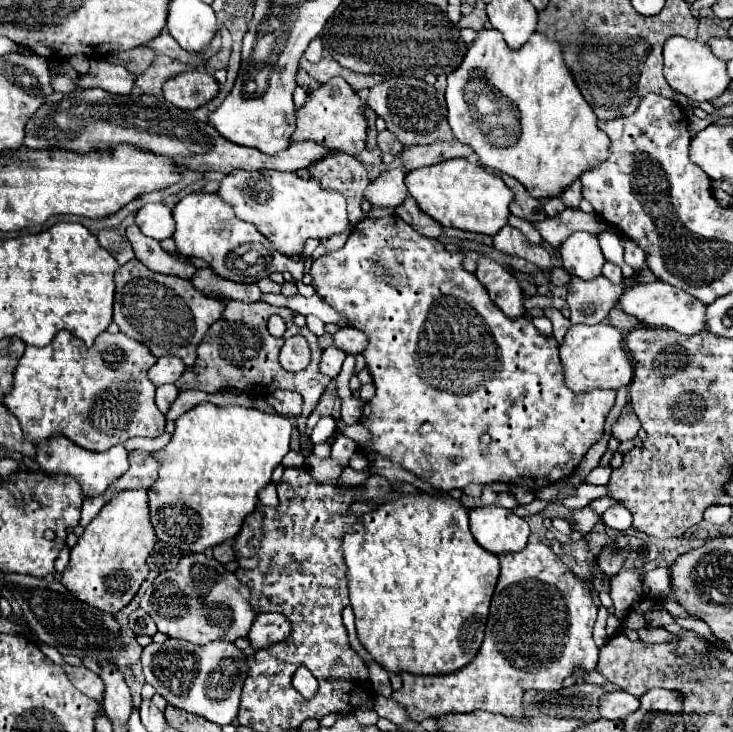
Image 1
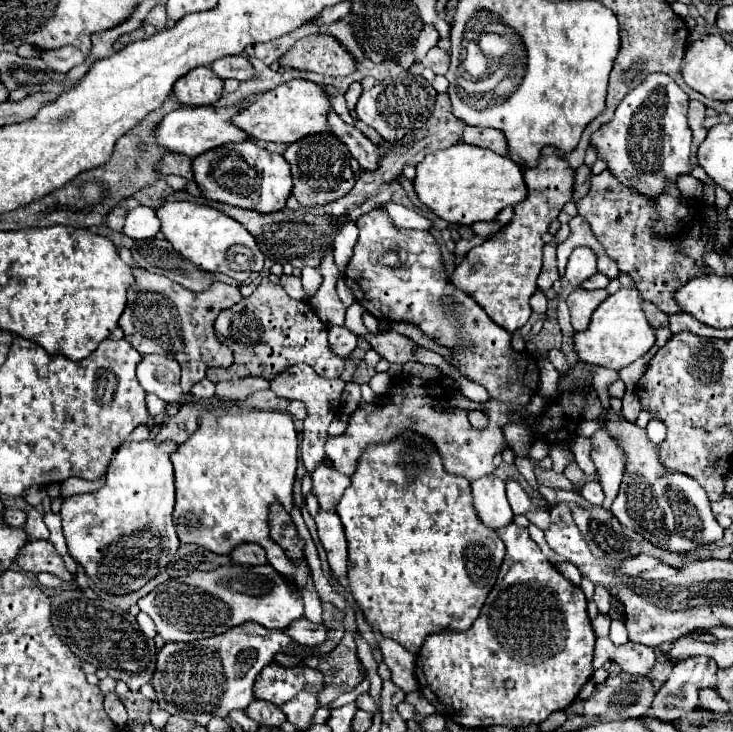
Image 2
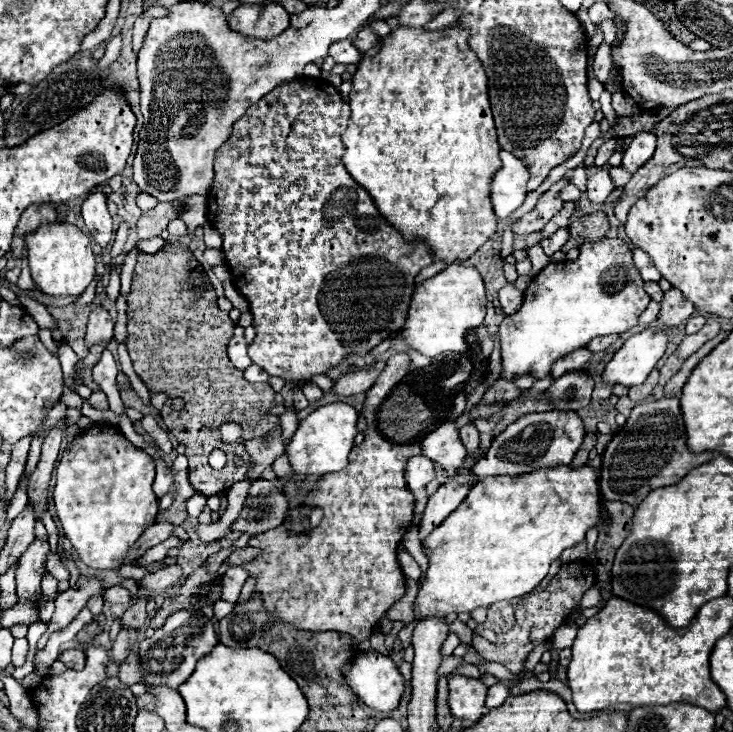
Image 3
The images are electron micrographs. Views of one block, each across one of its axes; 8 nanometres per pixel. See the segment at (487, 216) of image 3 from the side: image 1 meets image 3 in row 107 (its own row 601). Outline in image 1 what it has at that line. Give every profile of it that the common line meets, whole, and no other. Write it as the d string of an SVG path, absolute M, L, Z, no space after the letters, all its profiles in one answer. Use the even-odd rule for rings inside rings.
M414 492L414 494L396 494L392 500L372 508L372 512L366 512L366 514L358 516L358 522L362 524L362 530L344 534L342 550L344 550L344 560L346 560L346 566L348 566L346 576L348 576L350 604L352 604L354 616L356 616L356 632L358 632L358 638L360 638L362 646L388 672L408 670L412 674L448 674L448 672L460 670L464 664L468 664L476 656L476 652L482 644L486 616L488 616L488 608L490 608L490 598L492 598L492 592L496 588L498 574L500 574L498 556L484 550L474 540L474 536L470 534L468 510L462 506L462 502L458 498L452 498L452 496L446 496L446 494L434 496L434 494L428 494L428 492Z

